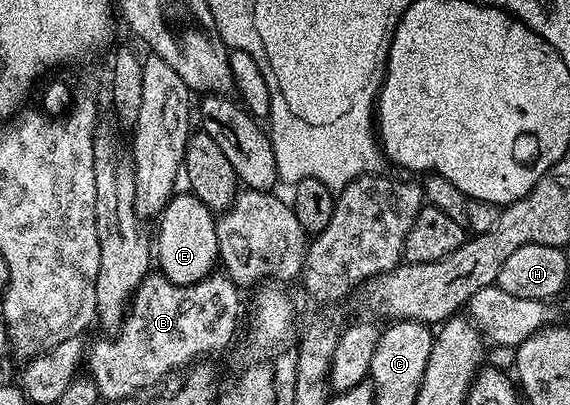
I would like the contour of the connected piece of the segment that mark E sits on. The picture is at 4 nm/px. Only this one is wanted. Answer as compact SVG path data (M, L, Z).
M178 192L170 199L159 217L157 243L155 239L155 259L156 262L157 259L159 261L158 270L160 274L173 284L178 284L181 287L198 283L199 280L203 280L206 276L212 274L219 261L217 219L214 212L203 205L193 192Z

